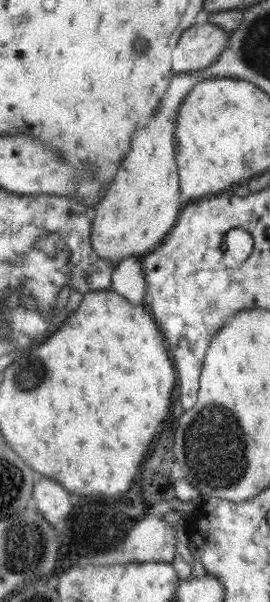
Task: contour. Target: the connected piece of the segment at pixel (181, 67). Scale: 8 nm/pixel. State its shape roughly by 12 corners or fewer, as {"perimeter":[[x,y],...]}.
{"perimeter":[[201,19],[172,52],[172,72],[208,67],[229,33]]}

